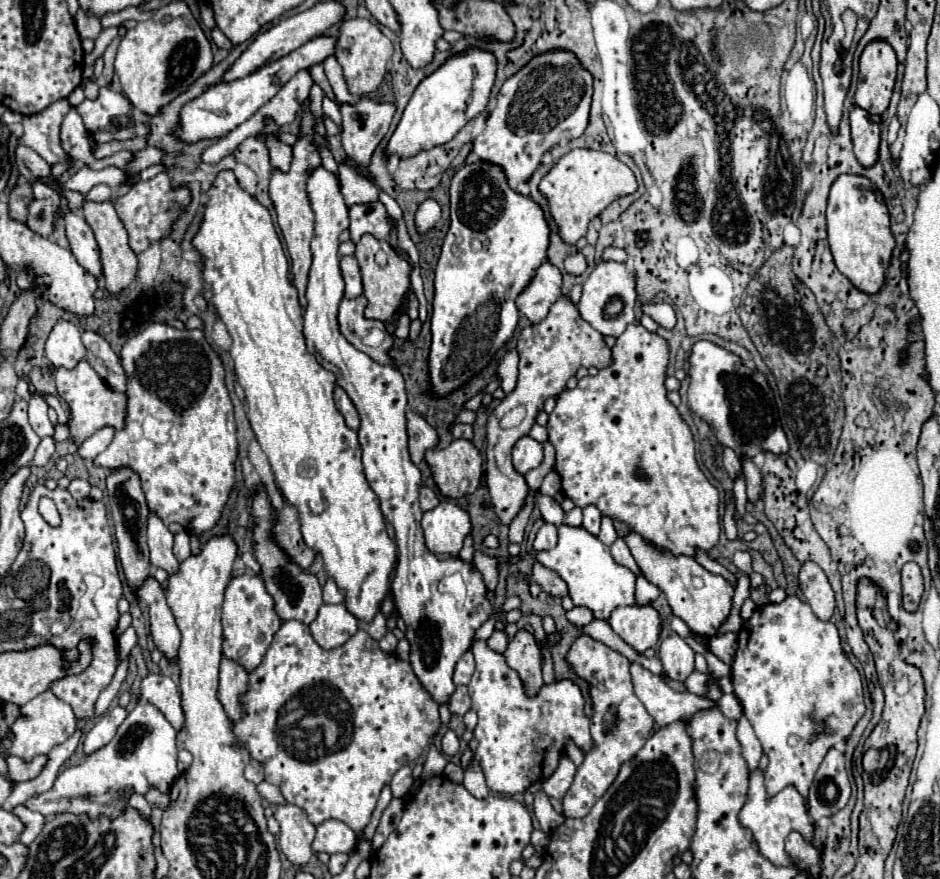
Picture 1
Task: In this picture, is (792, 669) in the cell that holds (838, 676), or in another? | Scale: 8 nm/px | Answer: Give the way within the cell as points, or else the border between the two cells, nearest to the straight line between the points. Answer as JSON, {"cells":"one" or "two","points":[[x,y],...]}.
{"cells":"one","points":[[834,663]]}

